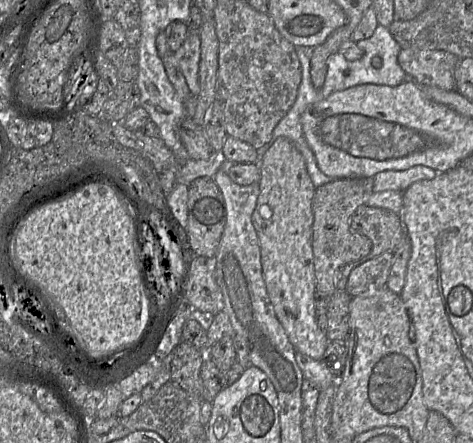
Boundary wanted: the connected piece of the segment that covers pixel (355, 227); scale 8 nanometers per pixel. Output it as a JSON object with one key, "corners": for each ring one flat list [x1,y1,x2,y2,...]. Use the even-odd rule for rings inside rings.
{"corners":[[360,205,350,217,352,231,363,234,372,241,369,254,347,263,338,272,337,290,345,290,350,272,360,264,391,250,393,251,404,237,404,224,401,215,384,208]]}

